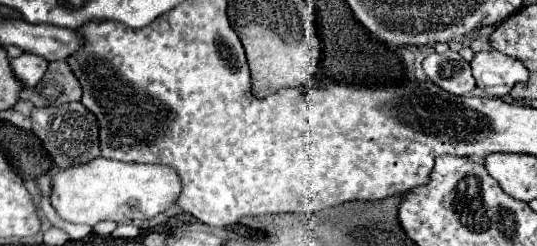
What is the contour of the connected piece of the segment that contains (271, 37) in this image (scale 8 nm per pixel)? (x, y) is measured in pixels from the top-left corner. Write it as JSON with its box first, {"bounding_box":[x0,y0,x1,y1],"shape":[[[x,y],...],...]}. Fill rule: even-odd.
{"bounding_box":[232,23,320,97],"shape":[[[236,23],[232,29],[238,33],[246,49],[246,59],[252,73],[252,91],[256,97],[272,95],[280,87],[304,85],[318,69],[320,39],[314,33],[310,35],[300,31],[300,43],[284,43],[284,39],[280,39],[280,35],[276,35],[268,23]]]}

